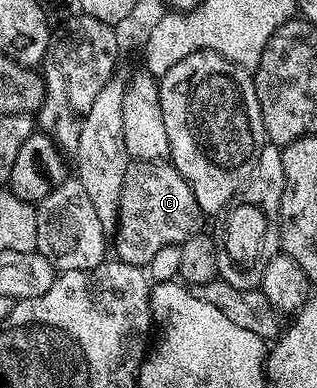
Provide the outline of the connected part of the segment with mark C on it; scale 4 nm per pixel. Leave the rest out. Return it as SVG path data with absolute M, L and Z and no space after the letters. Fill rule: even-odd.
M131 161L126 167L124 176L124 188L120 192L120 204L118 205L118 225L112 231L112 250L116 253L117 261L127 262L133 266L149 267L152 256L160 252L165 246L181 246L184 240L188 240L193 234L203 229L204 215L202 209L196 204L196 196L192 188L180 176L180 172L169 161L156 162Z

